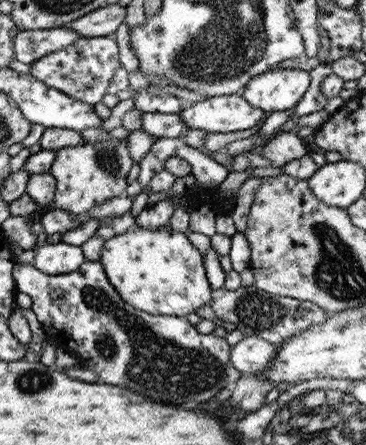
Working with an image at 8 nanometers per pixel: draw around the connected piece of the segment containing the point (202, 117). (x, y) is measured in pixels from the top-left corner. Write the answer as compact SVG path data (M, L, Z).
M237 94L211 97L178 111L179 118L190 130L234 132L262 124L268 113L252 108Z

